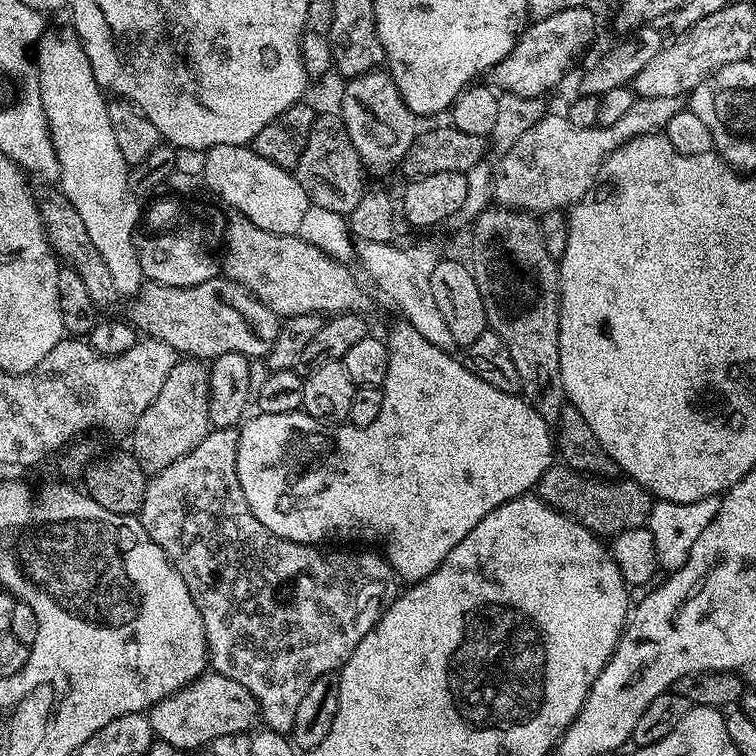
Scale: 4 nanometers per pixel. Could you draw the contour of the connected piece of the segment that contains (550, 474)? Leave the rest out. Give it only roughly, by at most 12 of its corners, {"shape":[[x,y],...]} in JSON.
{"shape":[[553,462],[534,489],[601,538],[642,528],[652,493]]}

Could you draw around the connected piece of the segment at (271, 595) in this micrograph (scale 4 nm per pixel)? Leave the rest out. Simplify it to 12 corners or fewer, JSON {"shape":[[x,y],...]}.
{"shape":[[236,428],[138,513],[211,671],[274,732],[396,601],[383,555],[275,536]]}

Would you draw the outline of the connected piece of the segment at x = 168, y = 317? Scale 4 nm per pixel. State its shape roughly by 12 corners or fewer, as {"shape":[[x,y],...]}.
{"shape":[[227,278],[148,282],[127,304],[145,337],[211,362],[267,357],[282,323]]}

